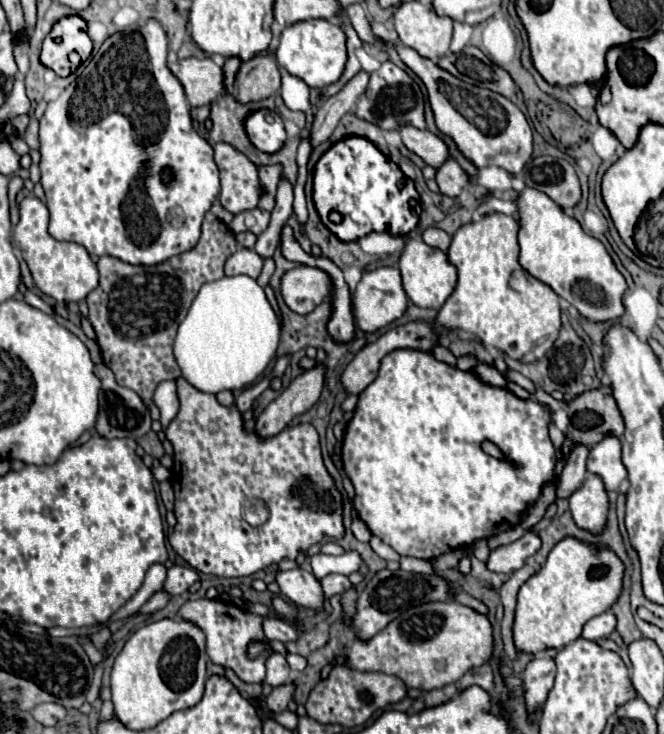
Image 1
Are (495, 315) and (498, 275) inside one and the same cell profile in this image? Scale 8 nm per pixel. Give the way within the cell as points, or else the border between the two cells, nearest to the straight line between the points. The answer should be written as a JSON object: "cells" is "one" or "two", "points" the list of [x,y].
{"cells":"one","points":[[496,295]]}

